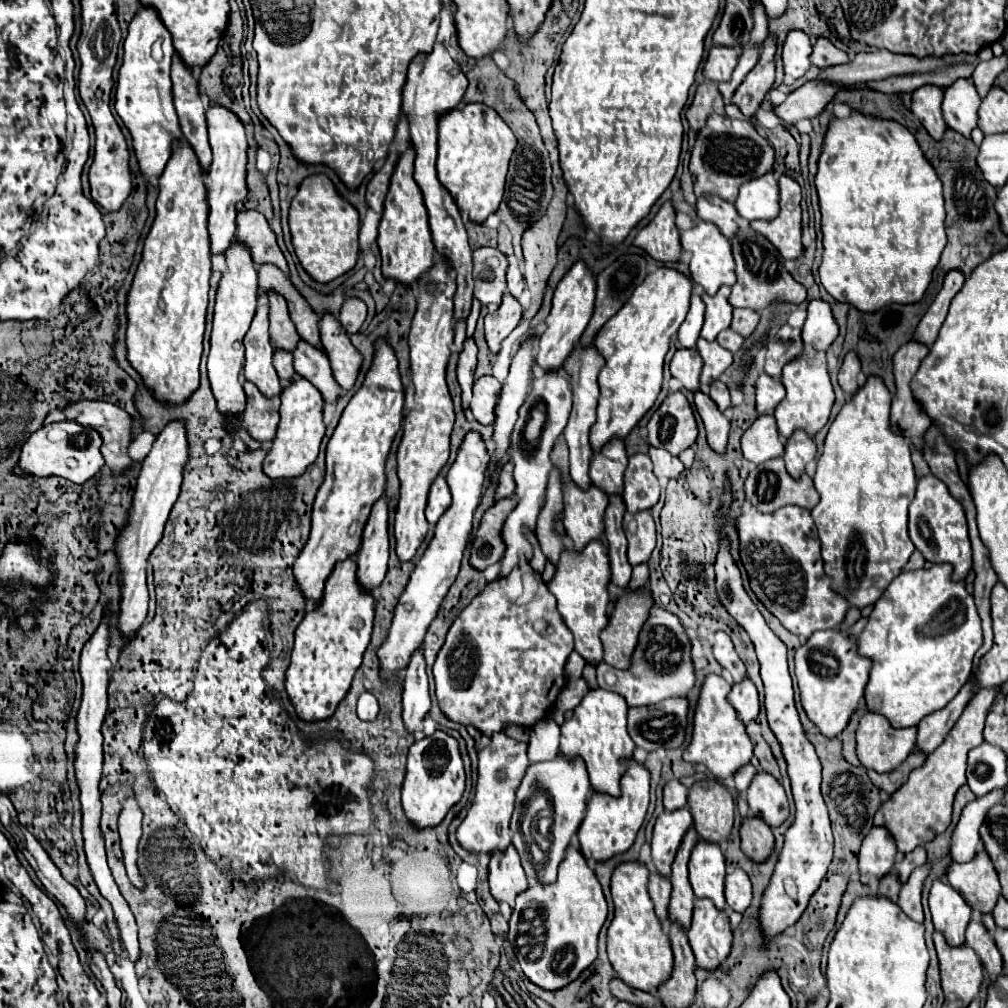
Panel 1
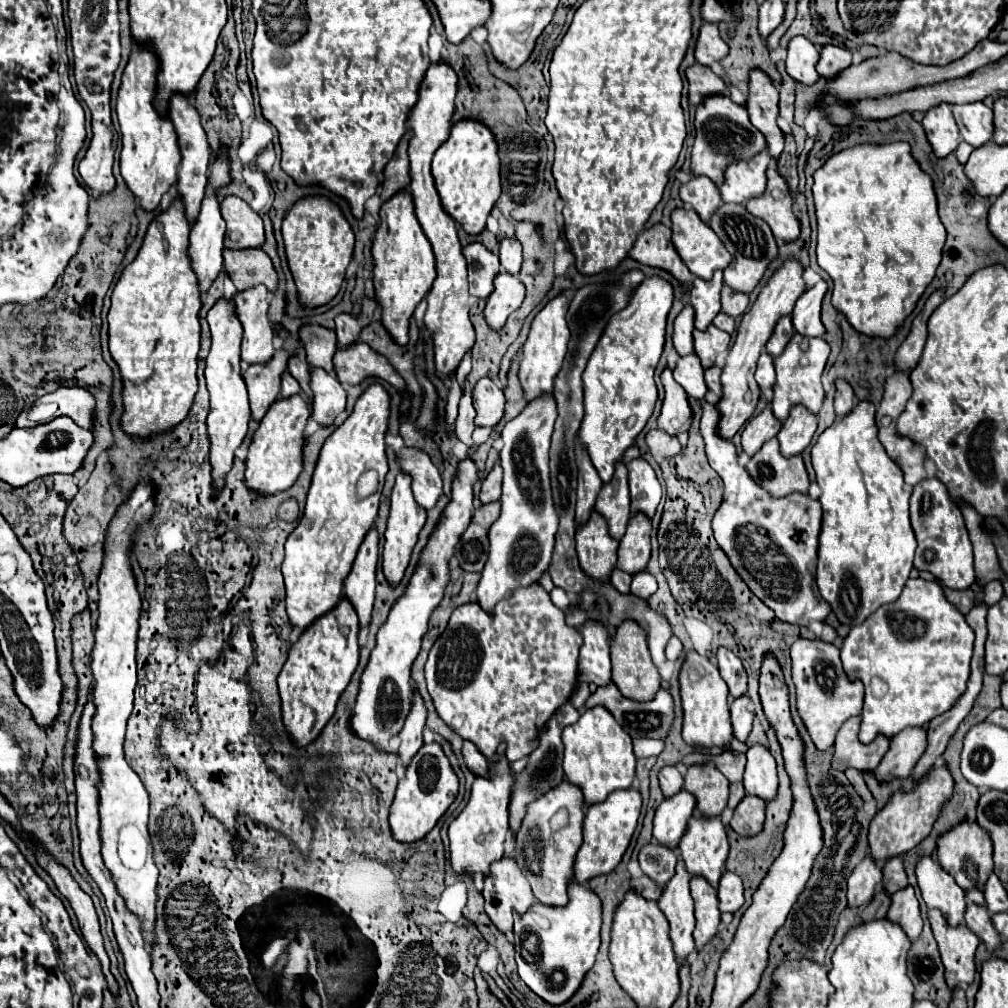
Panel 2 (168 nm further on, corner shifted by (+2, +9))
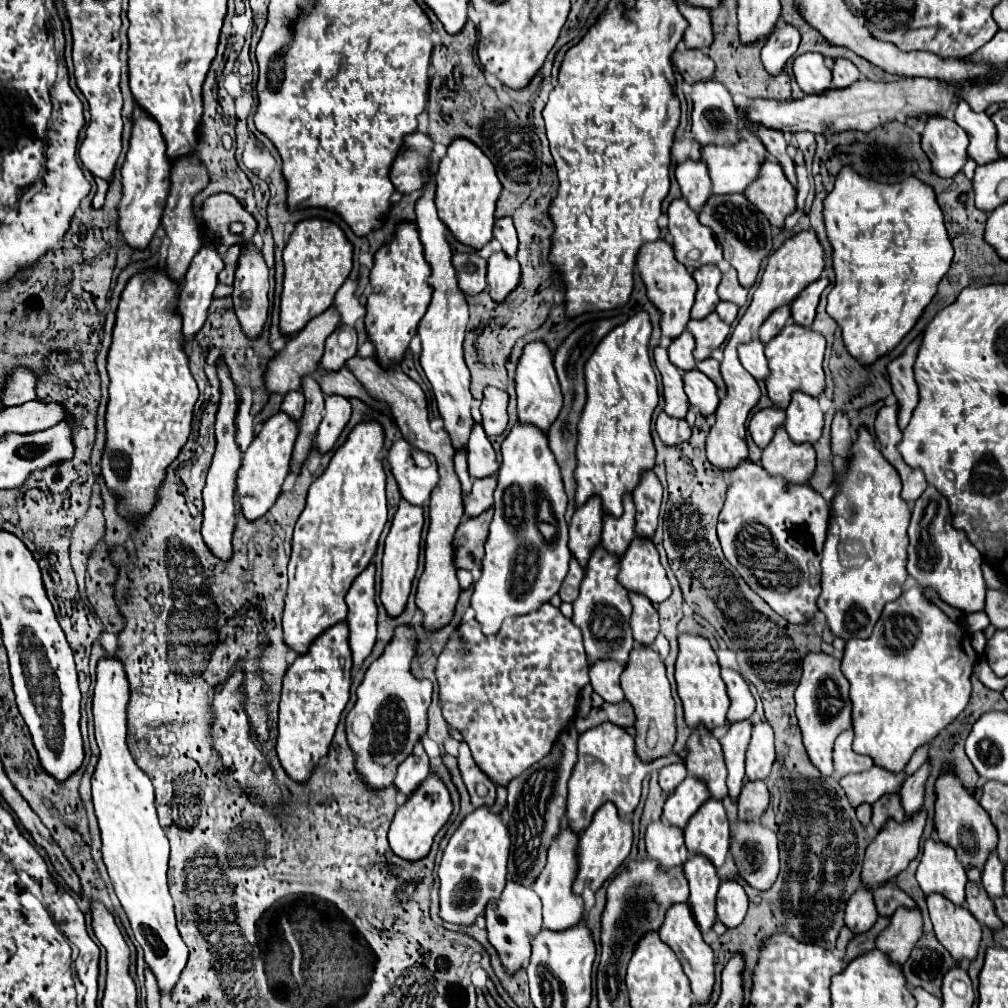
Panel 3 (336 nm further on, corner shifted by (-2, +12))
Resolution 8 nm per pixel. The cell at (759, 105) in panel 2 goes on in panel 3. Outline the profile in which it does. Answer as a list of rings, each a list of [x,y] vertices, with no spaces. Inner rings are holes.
[[[761,128],[761,134],[757,134],[759,140],[765,144],[767,152],[773,154],[777,158],[777,162],[781,164],[787,180],[791,180],[793,186],[797,186],[797,178],[795,178],[795,164],[791,160],[791,156],[787,154],[787,142],[783,138],[781,132],[773,132],[769,128]]]

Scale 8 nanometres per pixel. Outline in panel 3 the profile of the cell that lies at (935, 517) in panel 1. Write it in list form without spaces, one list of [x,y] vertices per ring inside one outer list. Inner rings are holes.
[[[933,488],[921,494],[913,506],[909,524],[909,548],[907,548],[907,572],[917,580],[919,586],[931,588],[949,606],[963,614],[985,610],[985,580],[981,574],[981,554],[973,548],[961,530],[955,530],[949,520],[949,506],[945,498]]]

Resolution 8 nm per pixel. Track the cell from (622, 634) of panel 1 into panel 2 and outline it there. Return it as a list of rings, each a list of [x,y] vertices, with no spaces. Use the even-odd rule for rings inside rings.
[[[625,619],[621,625],[617,625],[609,649],[613,661],[613,681],[617,683],[619,691],[629,699],[637,699],[637,701],[651,699],[659,689],[659,673],[657,667],[651,663],[645,631],[639,627],[639,623],[633,619]]]

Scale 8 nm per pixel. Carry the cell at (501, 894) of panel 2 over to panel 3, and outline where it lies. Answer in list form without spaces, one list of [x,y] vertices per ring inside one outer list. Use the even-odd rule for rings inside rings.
[[[507,882],[501,898],[493,906],[487,906],[485,920],[487,920],[487,938],[499,954],[505,974],[513,976],[517,970],[529,964],[531,940],[543,928],[541,926],[541,900],[537,900],[537,894],[533,892],[533,888],[523,888],[521,884]]]

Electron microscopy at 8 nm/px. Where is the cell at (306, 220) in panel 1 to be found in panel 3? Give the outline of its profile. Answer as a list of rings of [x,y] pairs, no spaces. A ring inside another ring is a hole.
[[[303,220],[295,226],[289,244],[283,250],[285,278],[281,292],[281,310],[279,310],[279,332],[291,336],[305,328],[305,324],[323,314],[335,298],[335,292],[341,288],[353,266],[353,246],[345,238],[343,230],[337,224],[327,220]]]

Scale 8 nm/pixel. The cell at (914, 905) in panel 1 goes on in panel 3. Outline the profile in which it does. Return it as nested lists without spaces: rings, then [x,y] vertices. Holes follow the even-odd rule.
[[[899,908],[889,926],[879,934],[877,948],[889,956],[891,962],[903,966],[921,936],[921,912],[917,908]]]

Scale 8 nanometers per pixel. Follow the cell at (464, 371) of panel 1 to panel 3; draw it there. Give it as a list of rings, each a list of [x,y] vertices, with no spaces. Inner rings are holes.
[[[475,424],[471,432],[467,458],[469,458],[471,478],[489,478],[489,476],[495,476],[499,470],[499,464],[495,460],[495,450],[479,424]]]

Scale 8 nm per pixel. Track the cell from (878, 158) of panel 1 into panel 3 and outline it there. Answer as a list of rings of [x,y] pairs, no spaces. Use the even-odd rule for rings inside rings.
[[[843,168],[835,180],[835,188],[833,192],[825,198],[825,226],[827,226],[827,236],[831,240],[833,246],[833,268],[835,268],[835,286],[827,296],[827,314],[837,322],[837,326],[841,328],[841,336],[843,336],[843,344],[845,350],[861,364],[861,366],[869,366],[873,364],[877,358],[889,354],[903,338],[905,334],[909,334],[909,330],[915,326],[915,322],[919,320],[919,316],[923,314],[923,310],[929,306],[929,302],[933,300],[935,292],[937,292],[937,284],[941,282],[941,278],[947,274],[949,266],[951,266],[951,258],[953,258],[953,246],[949,242],[945,224],[943,224],[943,212],[937,206],[937,200],[933,196],[933,190],[927,184],[921,184],[921,180],[917,178],[909,178],[903,180],[901,184],[881,184],[881,182],[873,182],[869,178],[859,176],[857,172],[853,172],[853,168]]]

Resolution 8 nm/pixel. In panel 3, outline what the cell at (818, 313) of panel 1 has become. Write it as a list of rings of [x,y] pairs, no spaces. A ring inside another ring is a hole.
[[[821,276],[819,280],[811,282],[803,292],[799,292],[799,296],[791,302],[791,316],[797,324],[801,324],[801,326],[813,324],[815,308],[819,304],[819,296],[827,288],[827,284],[829,284],[829,278]]]

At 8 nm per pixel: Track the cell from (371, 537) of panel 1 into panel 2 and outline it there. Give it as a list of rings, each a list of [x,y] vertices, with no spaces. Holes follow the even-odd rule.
[[[373,527],[367,533],[365,541],[361,543],[355,563],[343,583],[343,591],[351,599],[351,605],[355,607],[361,627],[367,627],[371,621],[377,563],[379,563],[379,533],[377,527]]]

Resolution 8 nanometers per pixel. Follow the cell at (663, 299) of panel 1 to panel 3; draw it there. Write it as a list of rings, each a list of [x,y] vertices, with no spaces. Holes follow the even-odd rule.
[[[637,312],[625,324],[611,330],[585,364],[587,402],[577,424],[575,508],[599,496],[603,512],[619,518],[623,514],[623,496],[631,494],[639,486],[643,472],[655,466],[657,450],[651,438],[651,418],[659,392],[647,352],[649,336],[649,316],[647,312]]]

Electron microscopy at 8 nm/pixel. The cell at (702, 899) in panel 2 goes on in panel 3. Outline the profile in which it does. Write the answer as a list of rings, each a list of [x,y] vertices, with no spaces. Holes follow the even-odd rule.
[[[689,856],[689,860],[683,864],[683,870],[691,888],[687,904],[691,906],[701,934],[707,934],[715,924],[715,894],[721,878],[711,860],[705,860],[705,856]]]

